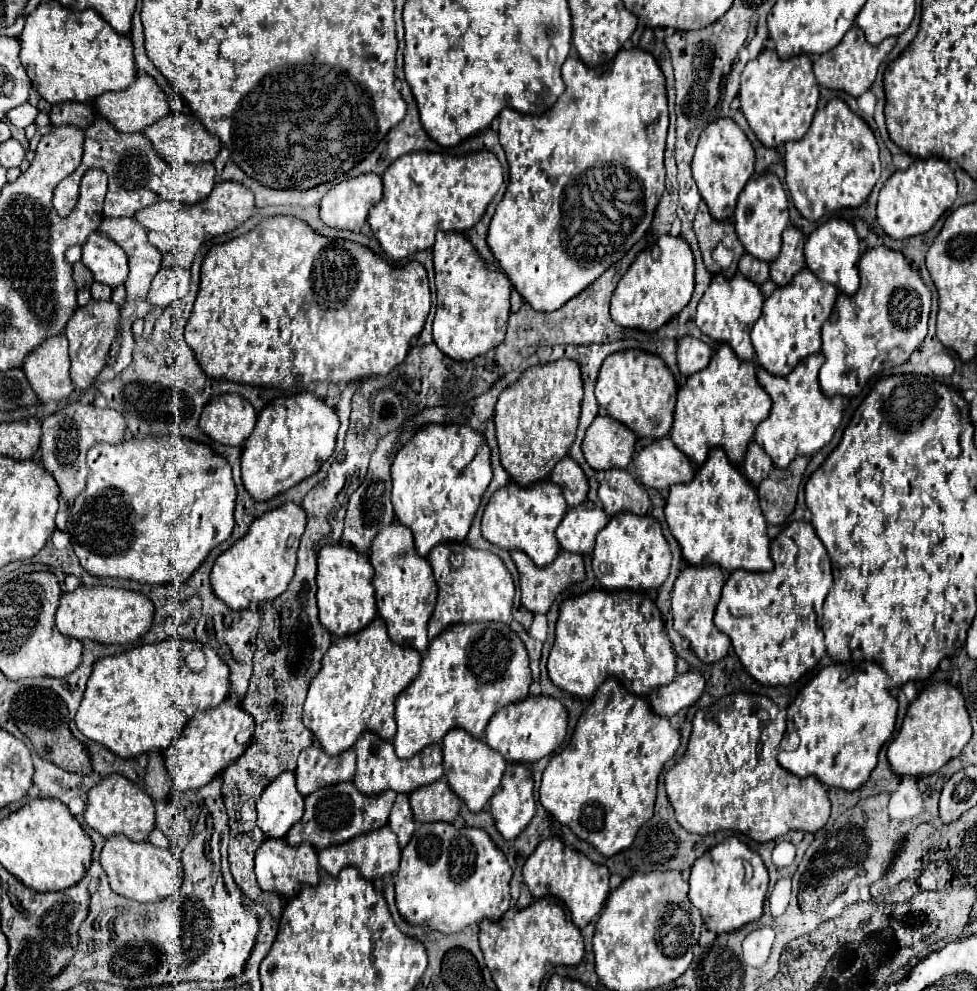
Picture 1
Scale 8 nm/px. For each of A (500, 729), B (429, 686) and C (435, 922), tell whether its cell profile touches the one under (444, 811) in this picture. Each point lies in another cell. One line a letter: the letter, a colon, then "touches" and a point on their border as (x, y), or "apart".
A: apart
B: apart
C: touches (436, 821)

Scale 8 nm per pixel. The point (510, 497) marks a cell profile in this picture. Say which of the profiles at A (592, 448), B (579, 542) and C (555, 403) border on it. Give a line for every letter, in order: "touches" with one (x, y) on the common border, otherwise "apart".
A: apart
B: touches (556, 529)
C: touches (529, 485)

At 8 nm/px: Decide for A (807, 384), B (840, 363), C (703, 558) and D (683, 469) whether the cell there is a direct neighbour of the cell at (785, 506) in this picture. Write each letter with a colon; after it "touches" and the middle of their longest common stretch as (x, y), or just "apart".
A: touches (791, 462)
B: apart
C: touches (760, 506)
D: apart

